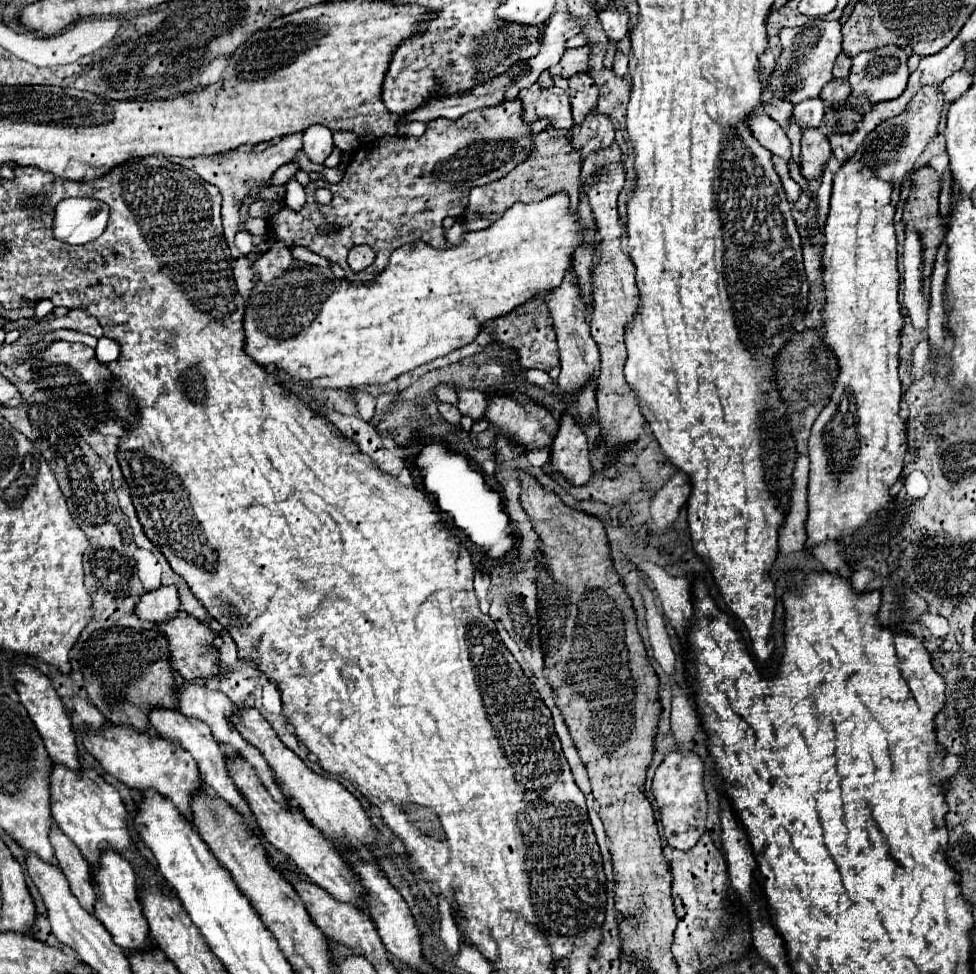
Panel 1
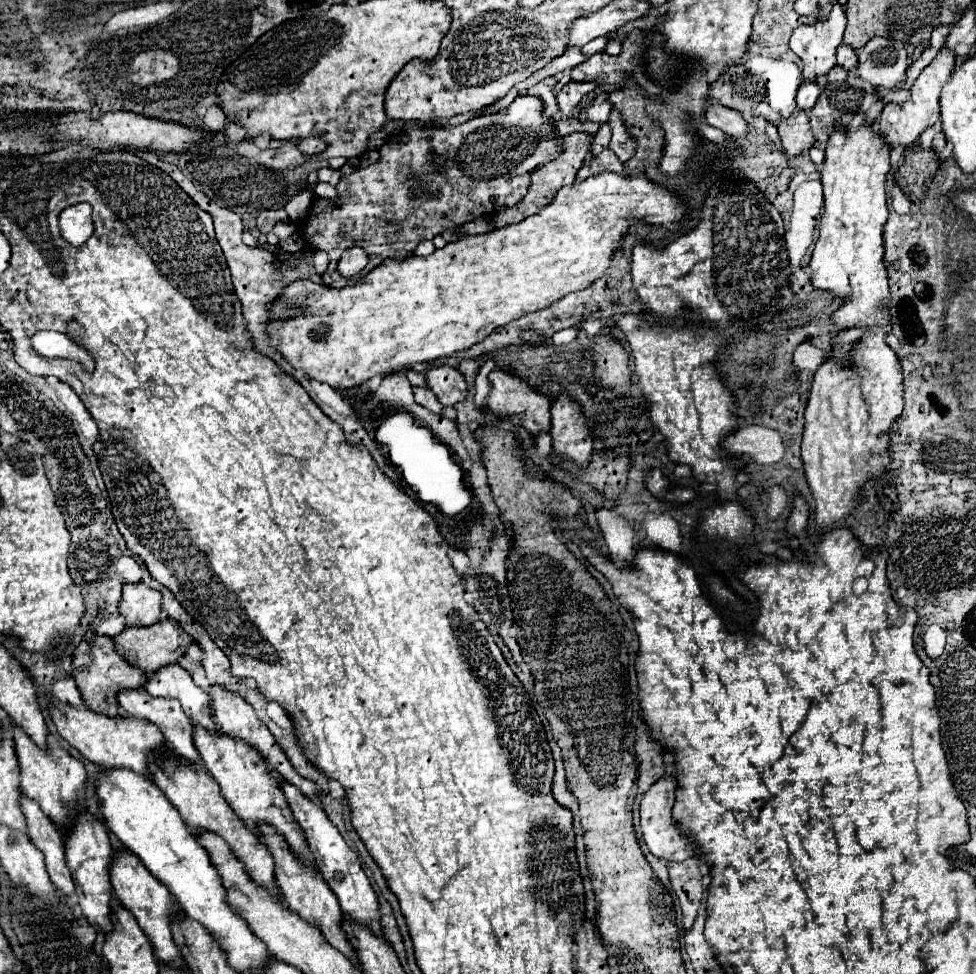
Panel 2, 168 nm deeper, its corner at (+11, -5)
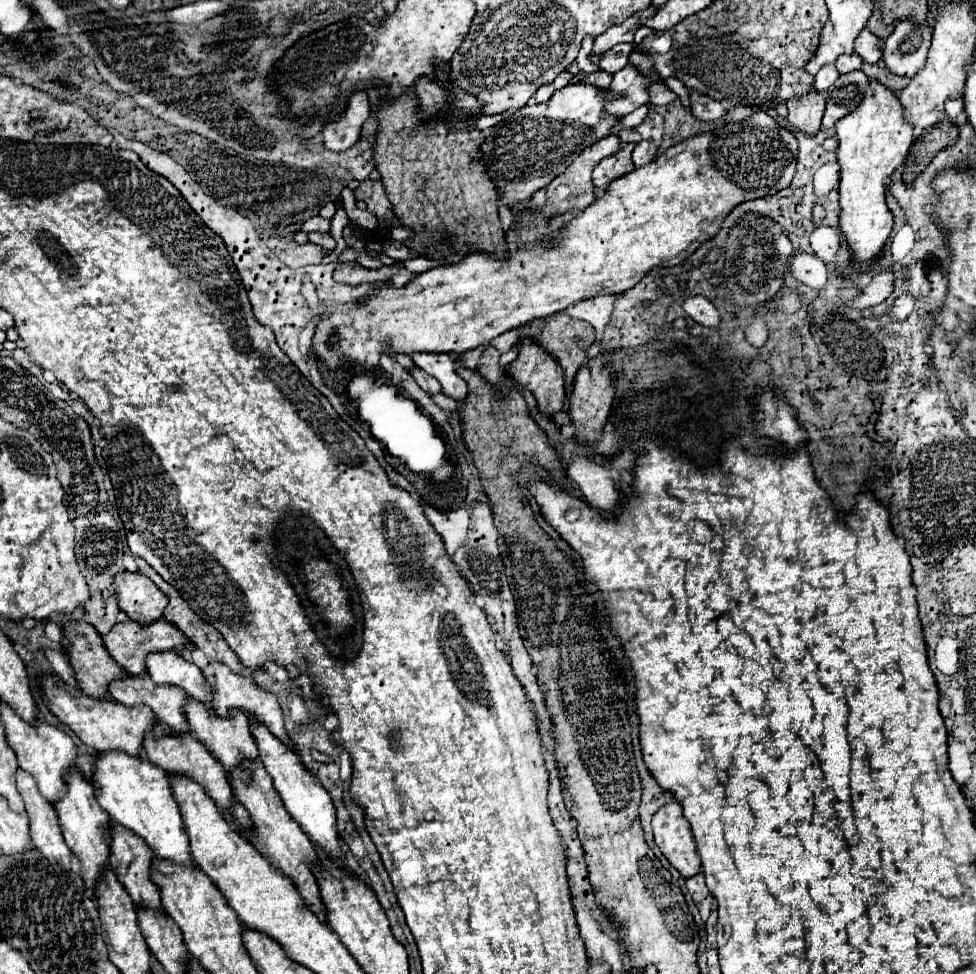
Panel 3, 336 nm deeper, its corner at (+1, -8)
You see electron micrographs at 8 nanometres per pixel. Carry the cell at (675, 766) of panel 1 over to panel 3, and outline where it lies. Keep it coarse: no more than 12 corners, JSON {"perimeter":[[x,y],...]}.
{"perimeter":[[678,801],[654,815],[658,849],[684,879],[700,873],[690,823]]}

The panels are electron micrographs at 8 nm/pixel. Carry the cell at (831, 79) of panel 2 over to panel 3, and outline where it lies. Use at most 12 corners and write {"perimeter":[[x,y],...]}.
{"perimeter":[[858,53],[842,55],[836,61],[840,73],[860,69]]}

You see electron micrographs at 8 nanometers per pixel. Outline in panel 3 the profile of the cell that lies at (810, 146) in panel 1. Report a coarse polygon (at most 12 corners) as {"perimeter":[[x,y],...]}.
{"perimeter":[[810,89],[788,103],[788,121],[808,135],[820,131],[824,95]]}

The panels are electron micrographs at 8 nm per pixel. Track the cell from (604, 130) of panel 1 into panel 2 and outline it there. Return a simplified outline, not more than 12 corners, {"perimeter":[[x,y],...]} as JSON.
{"perimeter":[[606,94],[596,98],[580,110],[580,122],[590,120],[606,124],[610,102]]}

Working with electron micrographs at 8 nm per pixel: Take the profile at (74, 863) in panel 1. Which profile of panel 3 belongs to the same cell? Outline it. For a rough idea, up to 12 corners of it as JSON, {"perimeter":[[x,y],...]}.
{"perimeter":[[30,773],[16,783],[28,811],[30,837],[46,859],[70,869],[54,805]]}

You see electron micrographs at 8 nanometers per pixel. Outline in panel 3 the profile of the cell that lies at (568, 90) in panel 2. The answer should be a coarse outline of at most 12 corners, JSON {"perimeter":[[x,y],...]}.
{"perimeter":[[606,71],[578,73],[572,83],[590,83],[606,89],[612,75]]}

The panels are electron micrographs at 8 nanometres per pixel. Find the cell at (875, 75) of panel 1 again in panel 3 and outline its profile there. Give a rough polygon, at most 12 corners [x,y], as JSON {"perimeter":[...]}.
{"perimeter":[[900,21],[884,41],[890,73],[914,77],[934,29]]}

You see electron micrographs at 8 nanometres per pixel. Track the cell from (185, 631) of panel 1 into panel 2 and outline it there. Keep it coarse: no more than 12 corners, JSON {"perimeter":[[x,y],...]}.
{"perimeter":[[176,620],[126,628],[114,638],[150,674],[176,664],[192,638]]}

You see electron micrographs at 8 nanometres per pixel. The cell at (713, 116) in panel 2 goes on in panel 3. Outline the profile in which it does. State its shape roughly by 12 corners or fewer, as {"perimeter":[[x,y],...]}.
{"perimeter":[[690,91],[694,117],[702,121],[718,121],[726,109],[720,101]]}

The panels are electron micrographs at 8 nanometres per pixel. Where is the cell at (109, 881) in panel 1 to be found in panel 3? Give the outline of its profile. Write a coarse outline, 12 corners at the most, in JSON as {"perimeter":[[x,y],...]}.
{"perimeter":[[70,769],[56,813],[92,889],[108,861],[110,817]]}

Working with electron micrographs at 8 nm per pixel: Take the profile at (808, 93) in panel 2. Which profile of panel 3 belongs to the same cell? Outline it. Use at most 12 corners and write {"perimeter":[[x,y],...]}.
{"perimeter":[[834,63],[824,65],[816,73],[814,87],[822,93],[836,79],[838,69]]}

